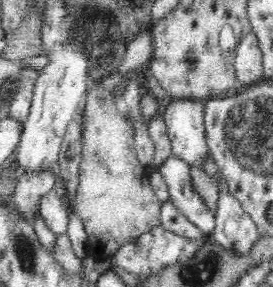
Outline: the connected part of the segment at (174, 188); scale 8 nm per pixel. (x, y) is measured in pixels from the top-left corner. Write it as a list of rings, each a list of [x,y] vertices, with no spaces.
[[[170,153],[157,164],[156,172],[166,182],[169,198],[188,223],[209,237],[216,227],[215,216],[201,195],[194,190],[188,174],[188,164],[177,154]]]

